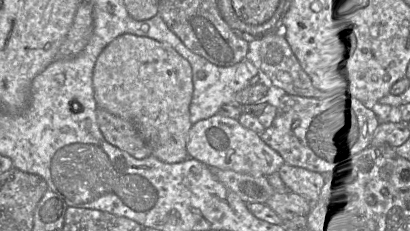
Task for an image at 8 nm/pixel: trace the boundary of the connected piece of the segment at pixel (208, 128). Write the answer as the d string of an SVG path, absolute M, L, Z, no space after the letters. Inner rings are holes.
M217 113L191 126L187 136L188 156L199 160L208 167L232 170L254 176L266 176L279 171L285 163L283 157L267 143L260 134L245 128L236 119Z

